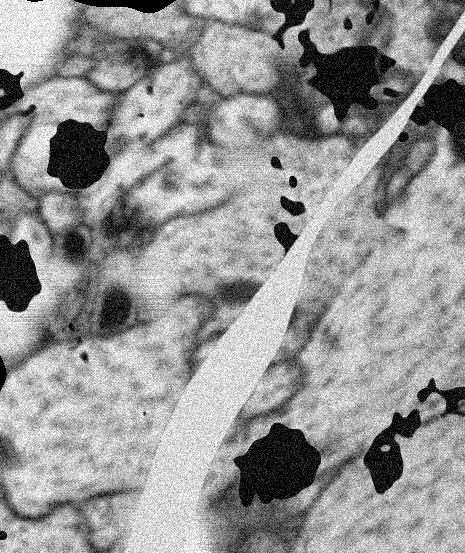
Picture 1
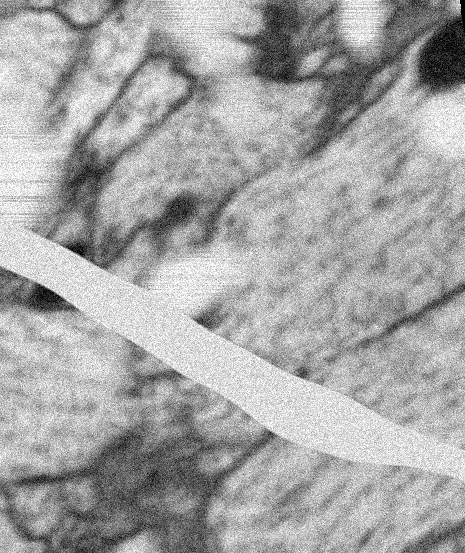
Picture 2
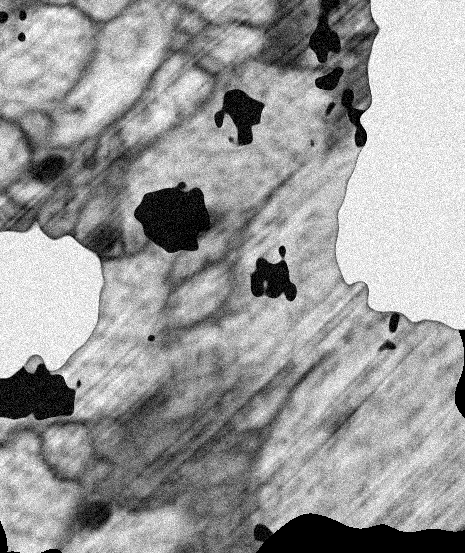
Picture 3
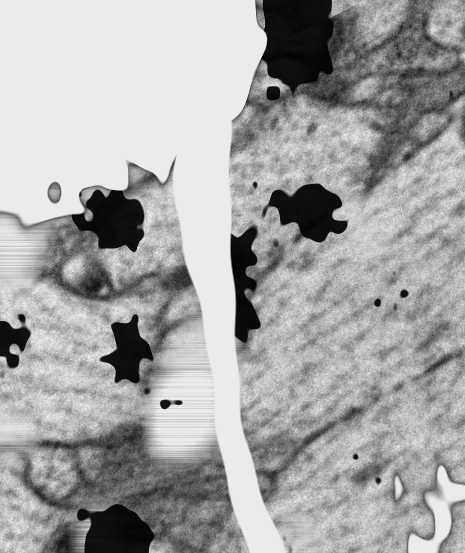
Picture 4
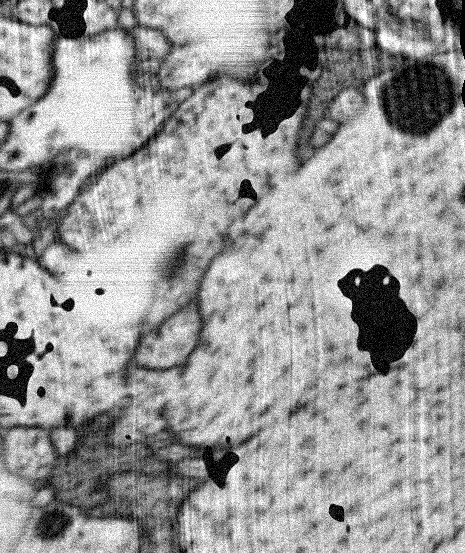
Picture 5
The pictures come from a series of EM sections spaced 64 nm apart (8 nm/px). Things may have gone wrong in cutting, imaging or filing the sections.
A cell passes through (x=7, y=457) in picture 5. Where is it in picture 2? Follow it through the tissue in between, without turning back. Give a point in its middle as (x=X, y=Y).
(x=39, y=509)

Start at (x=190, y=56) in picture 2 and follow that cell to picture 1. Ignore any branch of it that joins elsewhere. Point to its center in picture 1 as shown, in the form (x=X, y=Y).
(x=237, y=125)

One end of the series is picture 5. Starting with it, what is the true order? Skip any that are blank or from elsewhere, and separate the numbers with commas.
5, 4, 3, 2, 1

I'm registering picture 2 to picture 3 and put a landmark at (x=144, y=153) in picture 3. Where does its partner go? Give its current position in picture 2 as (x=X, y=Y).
(x=114, y=162)

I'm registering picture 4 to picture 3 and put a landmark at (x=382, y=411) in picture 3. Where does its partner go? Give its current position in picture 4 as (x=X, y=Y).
(x=419, y=462)

